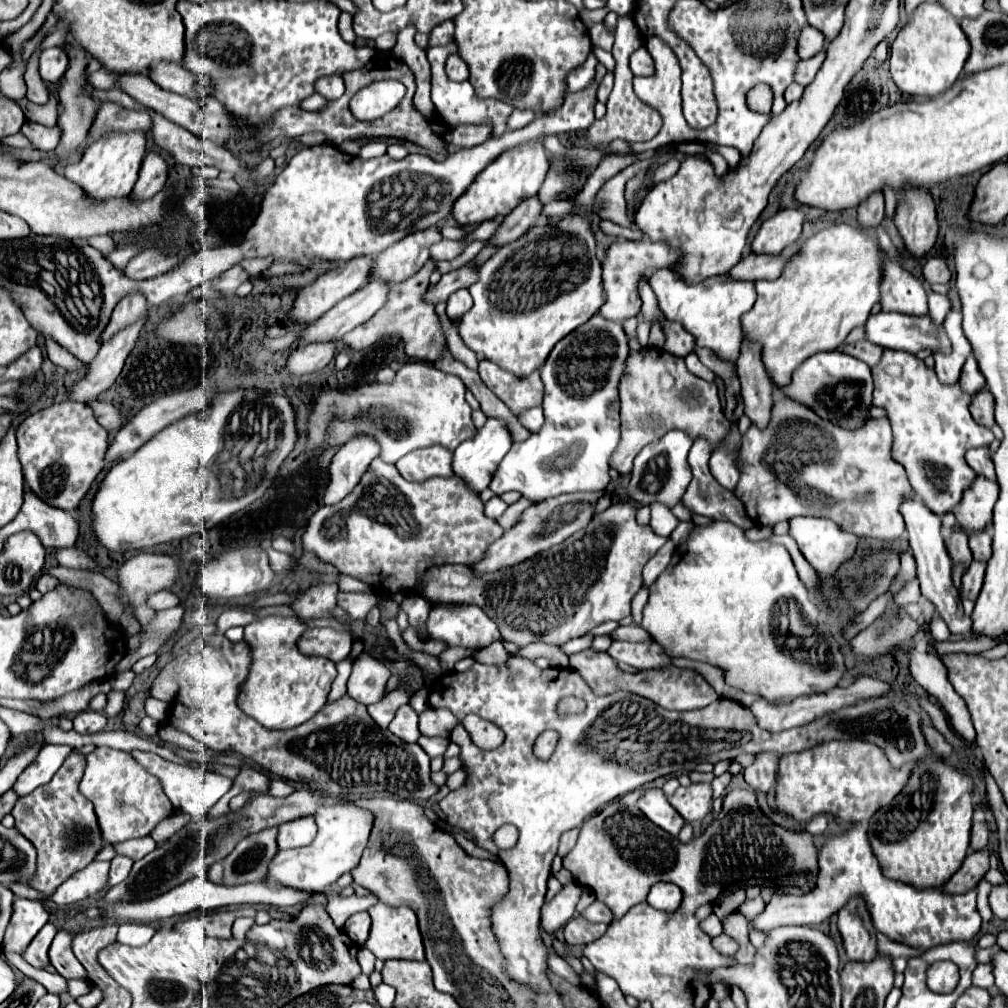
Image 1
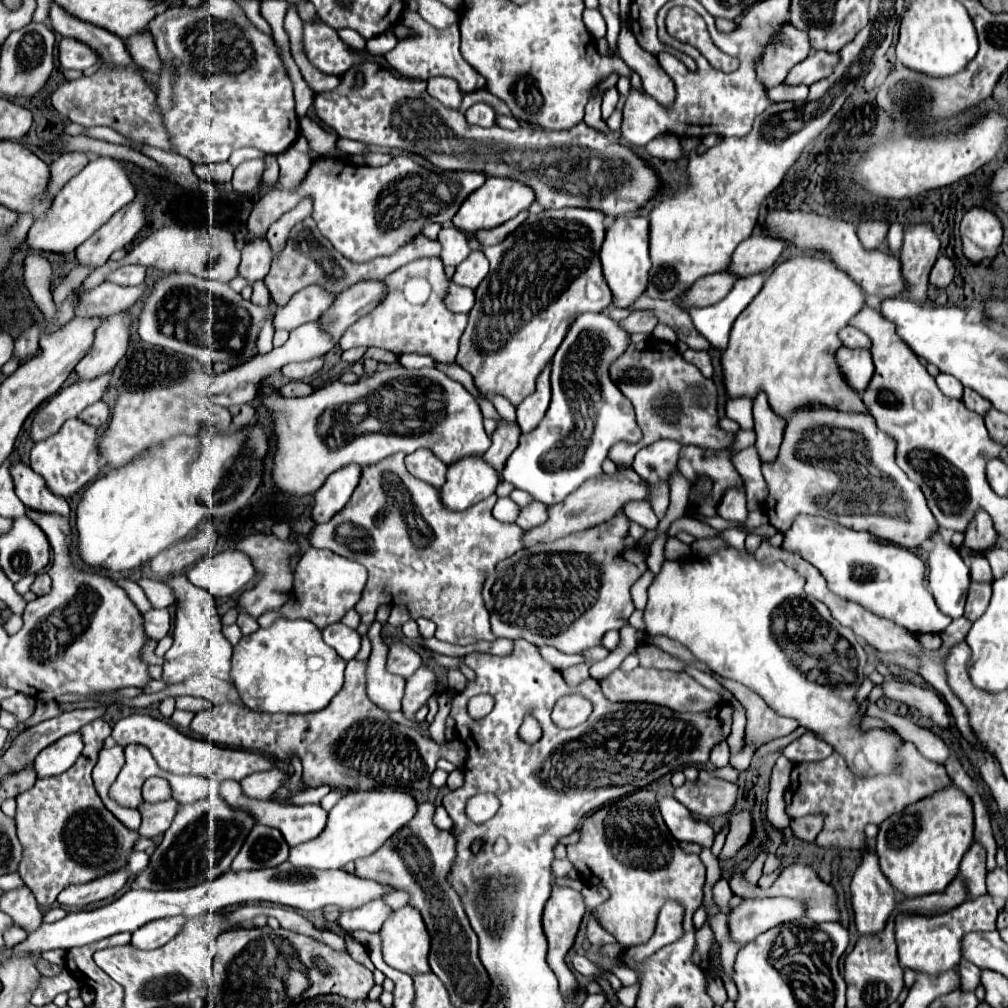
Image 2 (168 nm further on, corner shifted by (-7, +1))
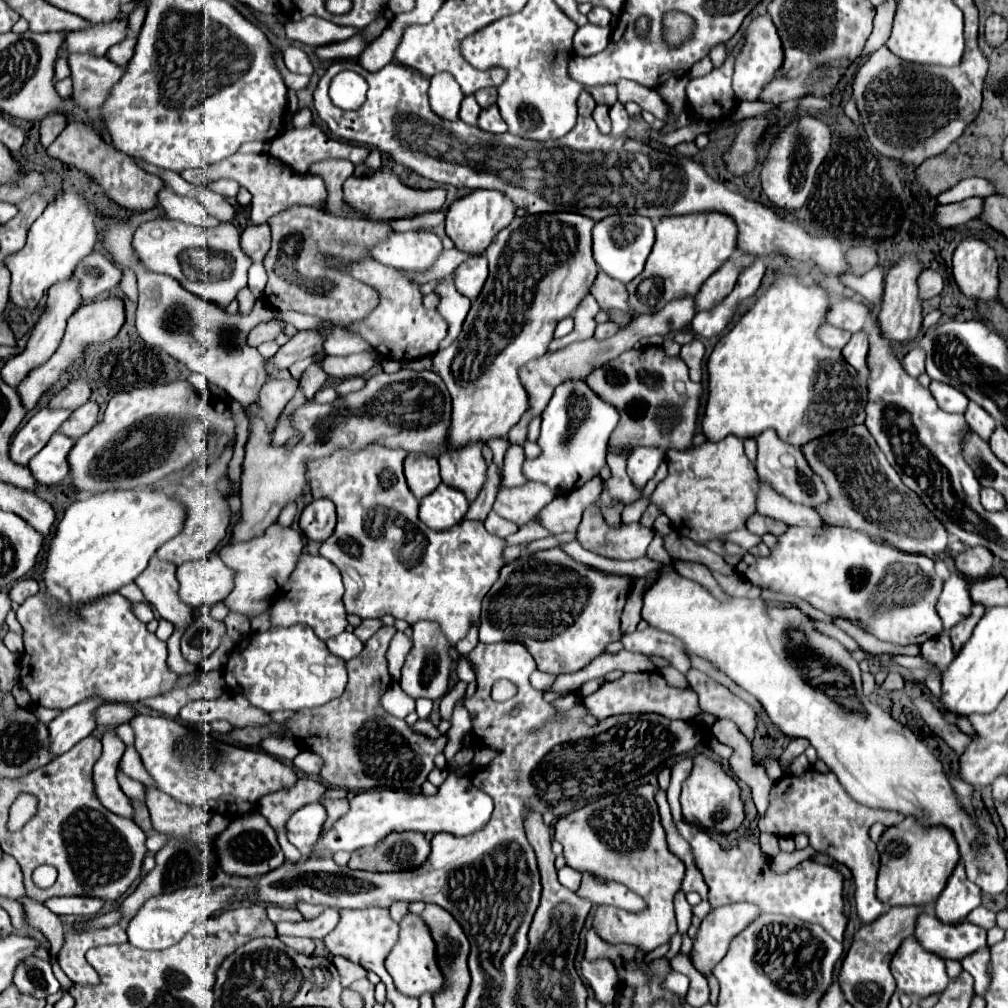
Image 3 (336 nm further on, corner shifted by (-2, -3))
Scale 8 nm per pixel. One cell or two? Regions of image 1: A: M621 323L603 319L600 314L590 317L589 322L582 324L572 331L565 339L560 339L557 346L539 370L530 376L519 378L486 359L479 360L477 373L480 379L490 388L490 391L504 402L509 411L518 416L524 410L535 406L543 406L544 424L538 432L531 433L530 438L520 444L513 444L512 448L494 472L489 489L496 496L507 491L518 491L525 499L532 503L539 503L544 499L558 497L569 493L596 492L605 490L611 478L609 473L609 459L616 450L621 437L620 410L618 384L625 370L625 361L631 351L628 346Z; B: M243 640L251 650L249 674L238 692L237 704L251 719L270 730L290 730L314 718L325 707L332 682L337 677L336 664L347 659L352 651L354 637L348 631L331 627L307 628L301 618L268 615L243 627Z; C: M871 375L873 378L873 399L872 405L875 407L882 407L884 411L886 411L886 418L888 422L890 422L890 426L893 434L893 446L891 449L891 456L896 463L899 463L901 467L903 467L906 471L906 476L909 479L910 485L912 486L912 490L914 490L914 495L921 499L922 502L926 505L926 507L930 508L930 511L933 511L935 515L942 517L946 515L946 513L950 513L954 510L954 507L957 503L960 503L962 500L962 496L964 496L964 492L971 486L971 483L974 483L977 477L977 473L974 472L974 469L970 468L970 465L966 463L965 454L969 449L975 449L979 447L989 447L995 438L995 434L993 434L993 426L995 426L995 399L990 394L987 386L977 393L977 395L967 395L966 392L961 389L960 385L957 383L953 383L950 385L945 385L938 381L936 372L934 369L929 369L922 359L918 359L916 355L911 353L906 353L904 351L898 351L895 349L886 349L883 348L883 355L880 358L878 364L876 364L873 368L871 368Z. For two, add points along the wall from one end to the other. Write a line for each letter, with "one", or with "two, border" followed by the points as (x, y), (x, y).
A: two, border (539, 370), (538, 374), (543, 385), (543, 405)
B: two, border (307, 628), (296, 642), (298, 649), (305, 654), (320, 655), (336, 663)
C: two, border (971, 396), (968, 409), (972, 418), (979, 425), (991, 429)

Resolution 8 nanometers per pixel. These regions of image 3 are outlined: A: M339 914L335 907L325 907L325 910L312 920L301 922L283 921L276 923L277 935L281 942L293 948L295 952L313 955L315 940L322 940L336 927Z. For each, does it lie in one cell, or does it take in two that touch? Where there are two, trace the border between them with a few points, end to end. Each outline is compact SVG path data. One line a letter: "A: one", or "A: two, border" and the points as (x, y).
A: two, border (280, 936), (282, 934), (305, 936), (313, 941)

